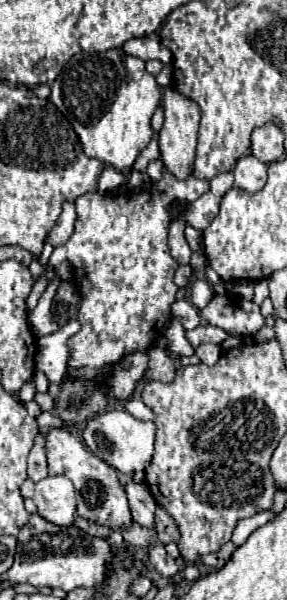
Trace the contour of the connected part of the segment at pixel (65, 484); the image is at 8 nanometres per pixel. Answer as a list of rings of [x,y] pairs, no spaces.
[[[47,476],[39,480],[33,502],[39,514],[57,526],[71,526],[77,516],[75,488],[67,476]]]

